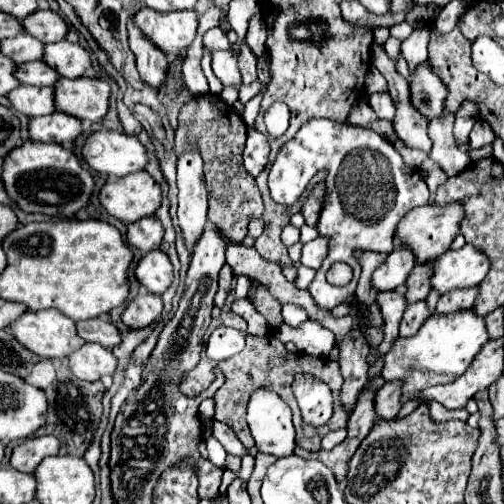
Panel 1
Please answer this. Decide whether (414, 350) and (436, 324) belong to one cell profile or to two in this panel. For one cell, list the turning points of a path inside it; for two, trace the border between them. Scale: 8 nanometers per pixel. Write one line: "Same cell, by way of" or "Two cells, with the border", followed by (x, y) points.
Same cell, by way of (432, 343)

